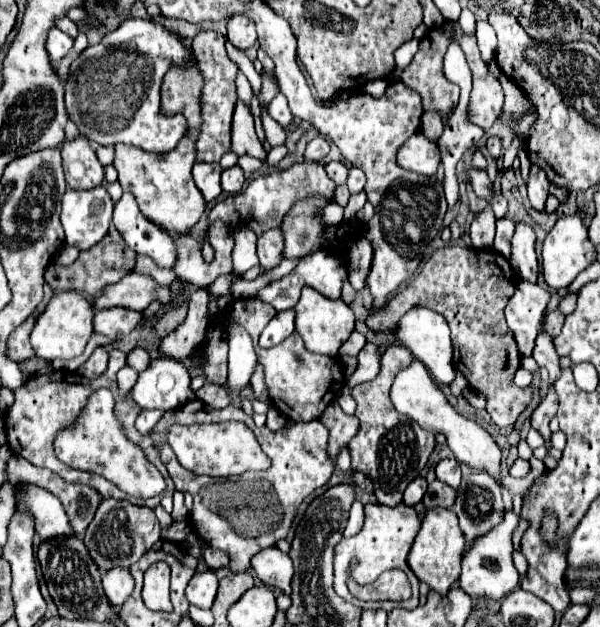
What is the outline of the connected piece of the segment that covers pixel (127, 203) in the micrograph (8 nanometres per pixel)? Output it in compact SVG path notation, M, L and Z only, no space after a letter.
M124 193L120 201L114 205L112 223L132 251L146 253L156 261L158 267L172 269L176 259L176 247L172 237L160 231L158 225L152 225L142 215L132 193Z

